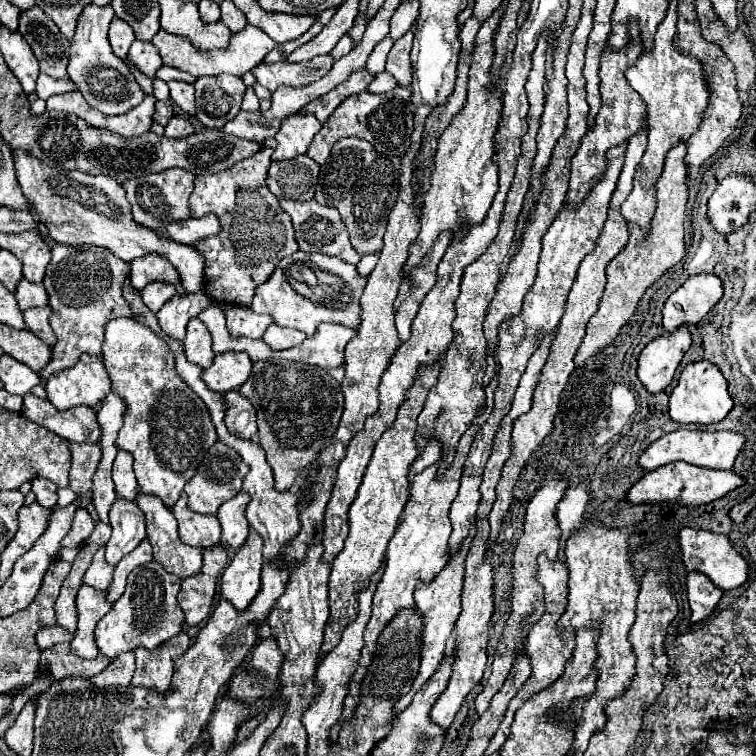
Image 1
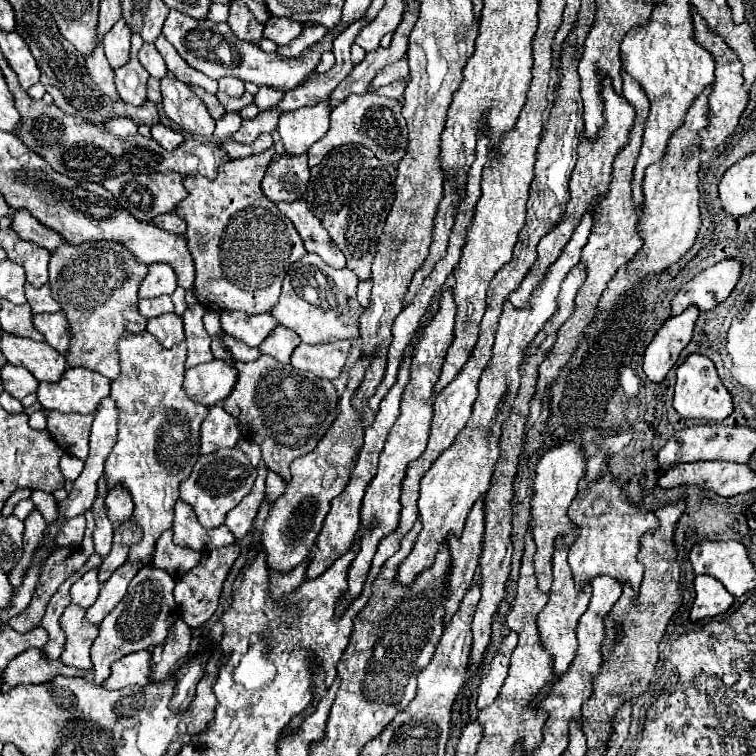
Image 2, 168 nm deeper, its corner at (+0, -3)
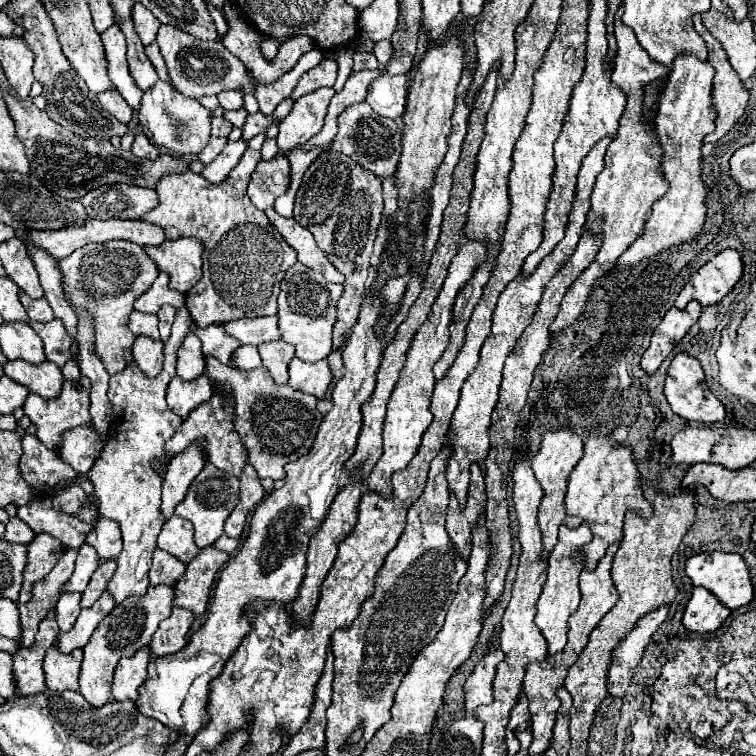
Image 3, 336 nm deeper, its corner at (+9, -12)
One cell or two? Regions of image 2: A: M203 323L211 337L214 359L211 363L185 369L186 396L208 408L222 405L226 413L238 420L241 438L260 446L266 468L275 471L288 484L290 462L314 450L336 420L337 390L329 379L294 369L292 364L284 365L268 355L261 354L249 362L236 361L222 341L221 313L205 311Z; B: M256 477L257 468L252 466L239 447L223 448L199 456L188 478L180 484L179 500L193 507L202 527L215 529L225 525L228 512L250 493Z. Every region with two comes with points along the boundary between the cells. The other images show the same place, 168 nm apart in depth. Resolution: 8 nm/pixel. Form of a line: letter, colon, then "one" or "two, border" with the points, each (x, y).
A: two, border (214, 358), (226, 361), (236, 374), (232, 390), (223, 399), (222, 404)
B: one

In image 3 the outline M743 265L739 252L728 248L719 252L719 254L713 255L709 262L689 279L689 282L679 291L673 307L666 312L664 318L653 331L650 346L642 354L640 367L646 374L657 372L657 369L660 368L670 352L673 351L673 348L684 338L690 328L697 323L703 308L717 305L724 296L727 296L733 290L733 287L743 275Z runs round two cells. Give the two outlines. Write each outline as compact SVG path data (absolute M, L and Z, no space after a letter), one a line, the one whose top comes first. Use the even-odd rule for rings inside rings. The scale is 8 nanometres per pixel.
M728 248L713 255L679 291L675 307L684 310L692 300L702 308L717 305L739 282L743 265L742 257L735 249Z
M692 300L684 310L679 310L673 305L666 312L664 318L653 331L650 346L643 352L641 357L640 367L646 374L657 372L657 369L673 351L673 348L697 323L702 311L701 304L698 304L696 300Z

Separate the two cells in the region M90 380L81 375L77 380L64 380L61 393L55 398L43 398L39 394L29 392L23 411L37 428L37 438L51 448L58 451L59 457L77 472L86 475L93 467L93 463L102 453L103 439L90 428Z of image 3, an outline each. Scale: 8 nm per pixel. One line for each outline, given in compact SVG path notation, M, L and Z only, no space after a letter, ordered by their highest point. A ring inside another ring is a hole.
M81 375L77 380L64 380L61 393L55 398L43 398L39 394L29 392L24 404L23 411L33 425L37 428L37 438L51 448L58 451L61 442L61 434L78 426L90 425L90 380Z
M90 425L78 426L61 434L58 455L77 472L86 475L102 453L103 439Z

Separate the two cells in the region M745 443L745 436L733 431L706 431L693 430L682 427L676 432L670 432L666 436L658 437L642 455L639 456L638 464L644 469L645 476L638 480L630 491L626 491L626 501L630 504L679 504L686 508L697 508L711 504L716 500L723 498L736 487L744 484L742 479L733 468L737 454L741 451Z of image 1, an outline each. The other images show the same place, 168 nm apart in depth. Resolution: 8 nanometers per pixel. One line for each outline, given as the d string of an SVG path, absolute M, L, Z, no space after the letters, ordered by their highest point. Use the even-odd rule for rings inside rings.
M682 427L676 432L670 432L666 436L658 437L642 455L639 456L638 464L644 469L645 473L658 470L666 464L672 462L684 461L693 466L701 466L702 468L710 468L714 470L731 470L737 454L741 451L745 443L745 436L737 434L733 431L706 431L706 430L693 430L687 427Z
M677 461L666 464L653 472L645 473L645 476L638 480L633 488L630 488L630 491L626 491L626 501L633 505L679 504L686 508L697 508L723 498L724 495L729 494L742 484L744 484L744 479L735 470L714 470Z

